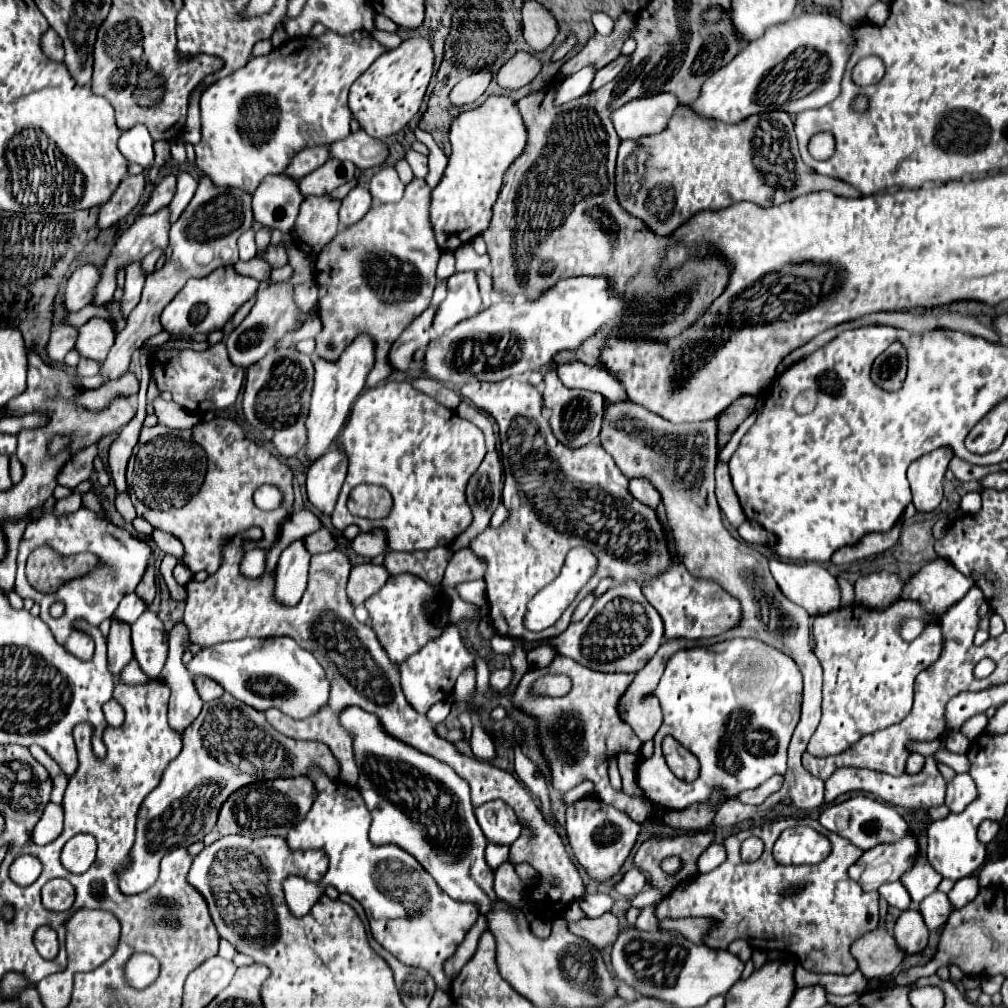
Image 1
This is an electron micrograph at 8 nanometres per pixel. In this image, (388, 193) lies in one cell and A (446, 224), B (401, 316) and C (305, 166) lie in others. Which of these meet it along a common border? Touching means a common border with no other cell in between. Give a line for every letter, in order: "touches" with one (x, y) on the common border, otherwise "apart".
A: apart
B: touches (394, 202)
C: apart

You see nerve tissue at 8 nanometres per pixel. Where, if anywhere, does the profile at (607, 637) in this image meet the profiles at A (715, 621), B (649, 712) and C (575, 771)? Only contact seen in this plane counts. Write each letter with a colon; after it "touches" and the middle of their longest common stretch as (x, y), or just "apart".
A: touches (655, 610)
B: touches (651, 657)
C: touches (592, 668)

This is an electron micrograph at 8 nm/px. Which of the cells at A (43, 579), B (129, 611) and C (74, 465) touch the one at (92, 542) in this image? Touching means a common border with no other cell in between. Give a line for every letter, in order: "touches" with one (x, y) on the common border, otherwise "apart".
A: touches (60, 555)
B: touches (120, 602)
C: apart

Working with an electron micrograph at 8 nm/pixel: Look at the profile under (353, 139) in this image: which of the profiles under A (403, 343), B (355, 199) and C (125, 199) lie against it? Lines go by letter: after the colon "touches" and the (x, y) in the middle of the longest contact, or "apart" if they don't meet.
A: apart
B: apart
C: apart

